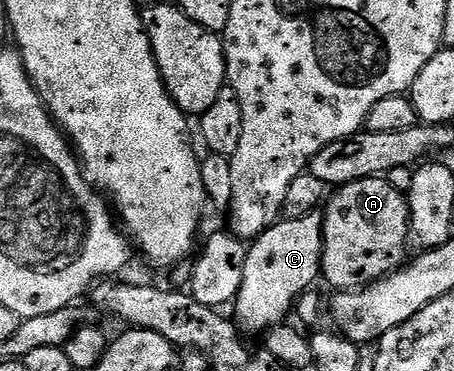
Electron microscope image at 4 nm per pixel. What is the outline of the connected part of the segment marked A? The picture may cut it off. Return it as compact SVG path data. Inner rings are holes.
M370 176L364 180L358 180L357 182L338 185L338 187L330 193L329 199L326 201L323 217L323 267L321 269L321 276L324 281L327 279L328 282L332 284L332 289L350 290L352 288L364 288L367 284L372 284L374 280L379 280L383 276L388 276L390 272L397 271L398 268L402 268L403 265L407 263L409 253L407 253L407 248L403 243L406 242L407 235L410 237L413 232L409 200L404 193L394 189L385 178Z

